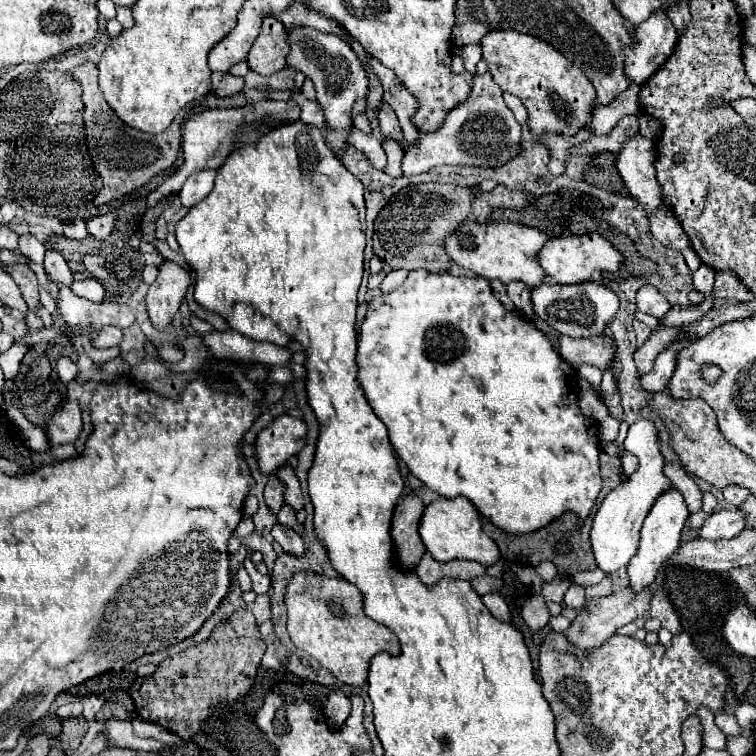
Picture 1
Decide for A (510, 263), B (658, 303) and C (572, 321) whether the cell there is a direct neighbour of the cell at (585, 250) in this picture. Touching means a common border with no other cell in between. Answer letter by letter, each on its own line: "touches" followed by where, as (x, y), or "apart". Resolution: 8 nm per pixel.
A: touches (539, 261)
B: apart
C: touches (570, 284)

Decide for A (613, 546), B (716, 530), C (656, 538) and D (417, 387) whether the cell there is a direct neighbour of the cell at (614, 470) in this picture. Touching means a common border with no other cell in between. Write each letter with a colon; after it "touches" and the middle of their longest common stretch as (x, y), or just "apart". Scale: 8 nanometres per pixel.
A: touches (610, 490)
B: apart
C: apart
D: touches (601, 477)

